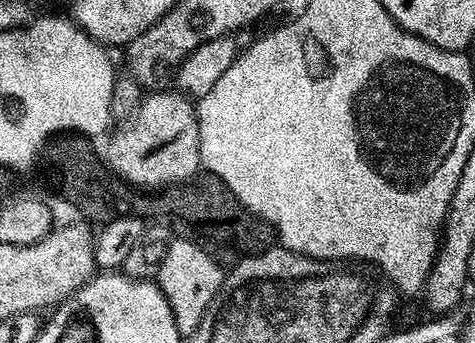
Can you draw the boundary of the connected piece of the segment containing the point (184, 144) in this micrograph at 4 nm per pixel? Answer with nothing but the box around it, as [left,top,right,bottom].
[100,90,202,190]

